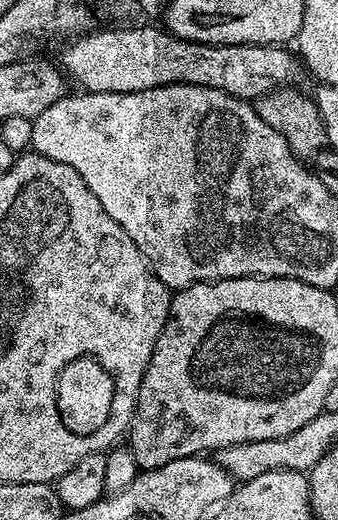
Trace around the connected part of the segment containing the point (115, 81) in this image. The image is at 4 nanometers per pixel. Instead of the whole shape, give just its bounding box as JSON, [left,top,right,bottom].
[60,24,299,100]

